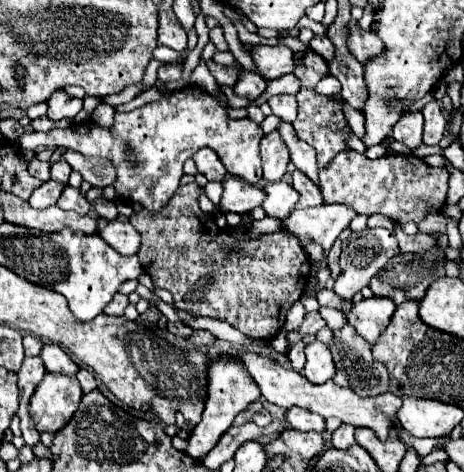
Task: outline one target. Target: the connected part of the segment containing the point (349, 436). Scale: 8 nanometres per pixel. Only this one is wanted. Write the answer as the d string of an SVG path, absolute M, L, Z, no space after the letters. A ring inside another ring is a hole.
M342 425L340 429L336 429L332 433L332 445L336 449L348 449L354 443L356 443L356 439L354 439L354 427L350 427L350 425Z

